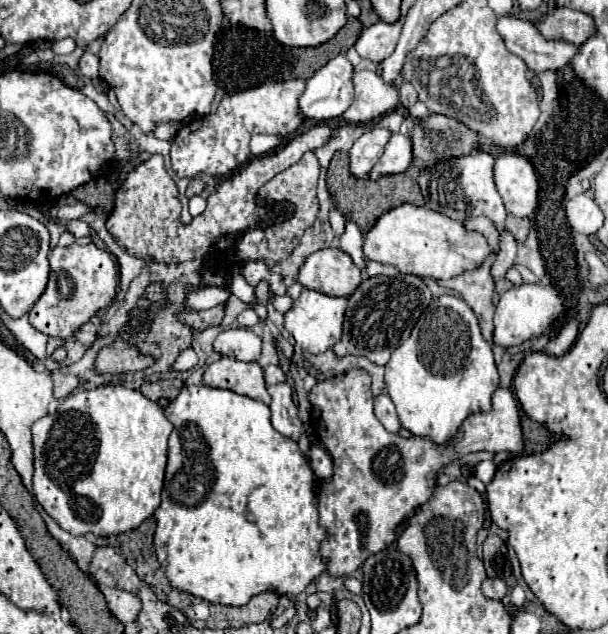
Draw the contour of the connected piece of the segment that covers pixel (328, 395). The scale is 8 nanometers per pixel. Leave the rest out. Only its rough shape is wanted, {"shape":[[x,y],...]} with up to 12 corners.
{"shape":[[370,375],[310,391],[332,455],[328,573],[352,575],[474,451],[522,453],[510,389],[444,445],[390,433]]}

